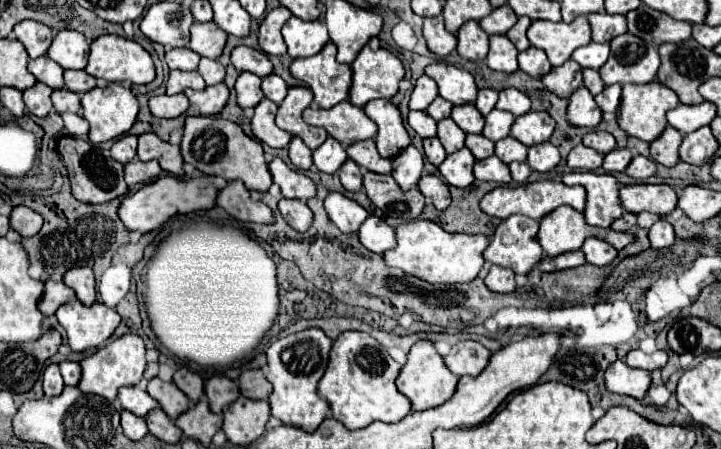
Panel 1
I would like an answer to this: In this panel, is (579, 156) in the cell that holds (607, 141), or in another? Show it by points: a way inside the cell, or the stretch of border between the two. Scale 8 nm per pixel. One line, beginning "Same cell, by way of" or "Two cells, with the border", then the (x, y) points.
Two cells, with the border (582, 142), (586, 147), (594, 149), (594, 151), (597, 151), (598, 153), (600, 153), (600, 155), (603, 156)

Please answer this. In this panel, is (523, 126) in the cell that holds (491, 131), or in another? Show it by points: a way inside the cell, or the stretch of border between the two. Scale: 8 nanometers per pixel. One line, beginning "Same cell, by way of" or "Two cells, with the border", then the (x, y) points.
Two cells, with the border (511, 136), (511, 128), (514, 124), (515, 117)

